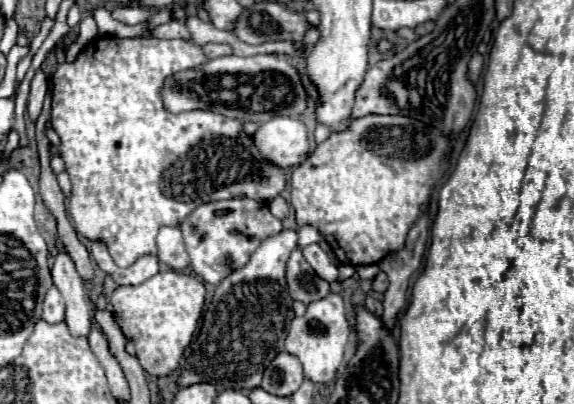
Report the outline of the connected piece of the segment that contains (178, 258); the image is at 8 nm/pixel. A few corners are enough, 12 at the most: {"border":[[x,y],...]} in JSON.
{"border":[[162,227],[156,237],[158,259],[174,271],[188,267],[178,227]]}

